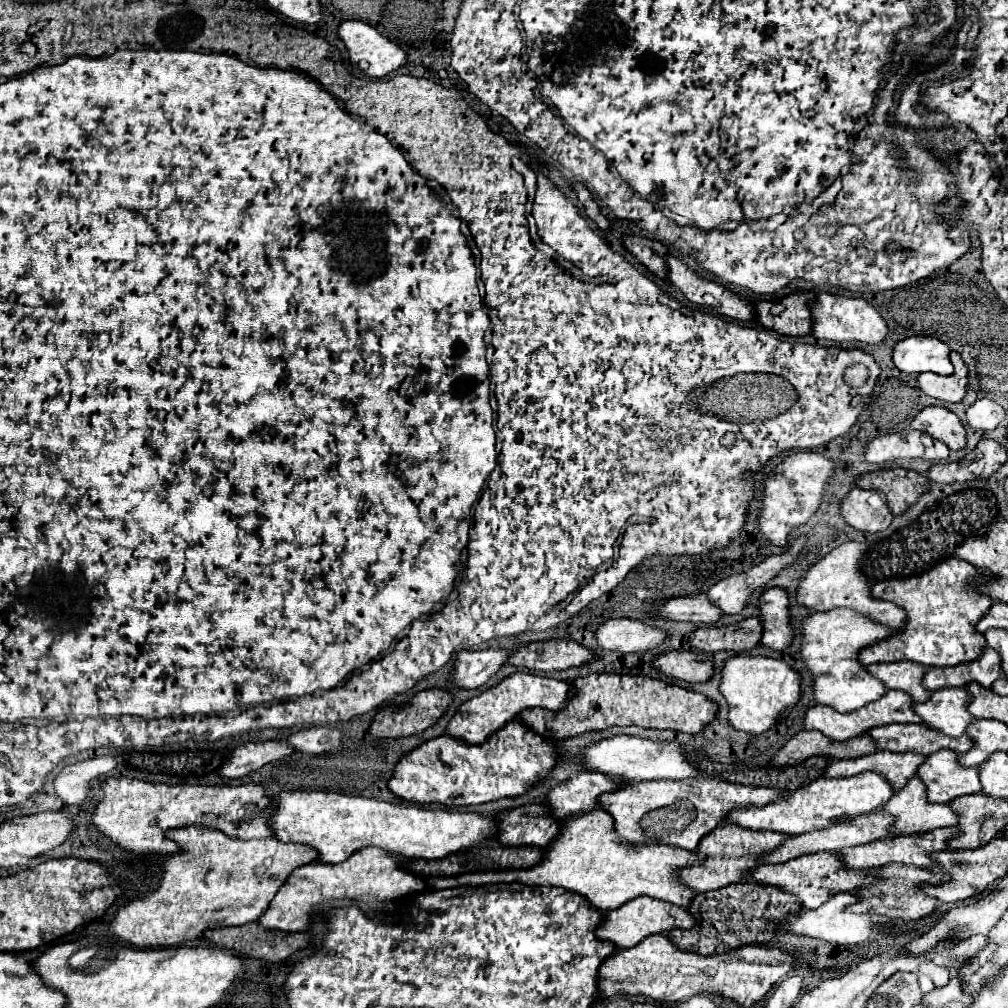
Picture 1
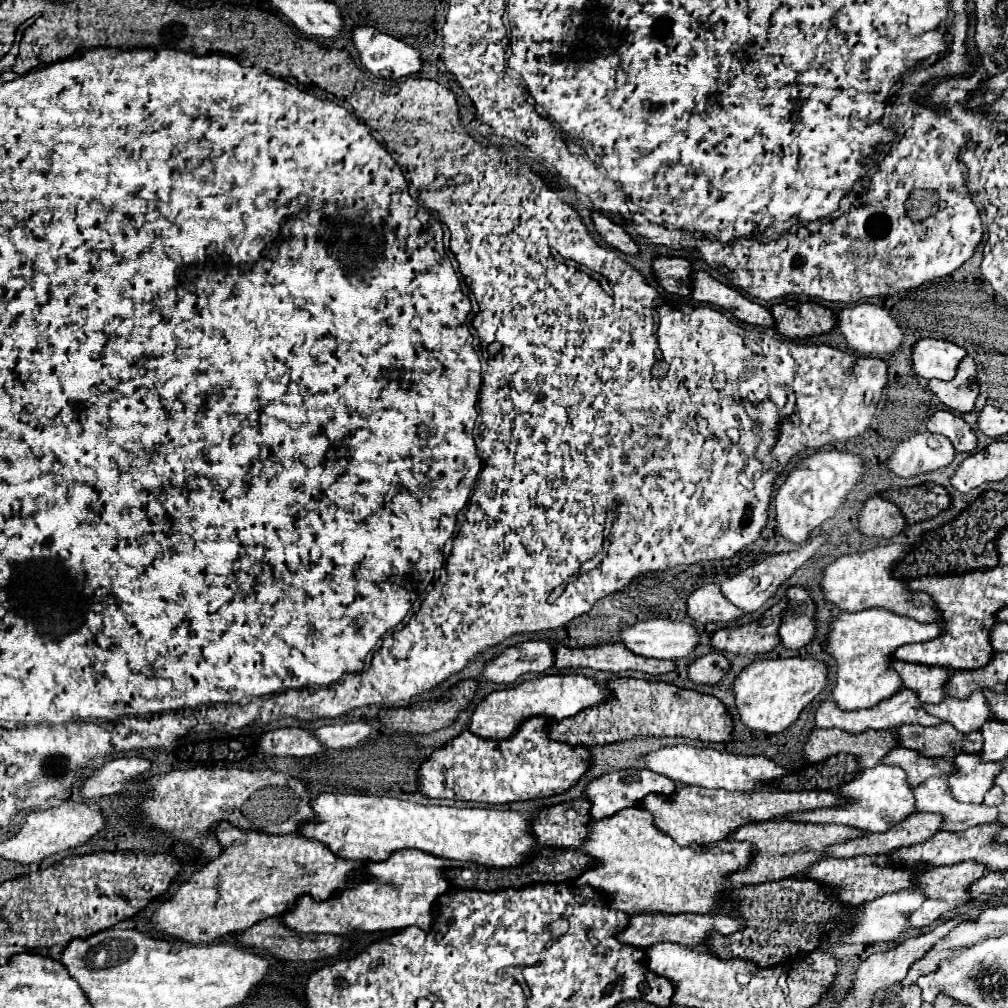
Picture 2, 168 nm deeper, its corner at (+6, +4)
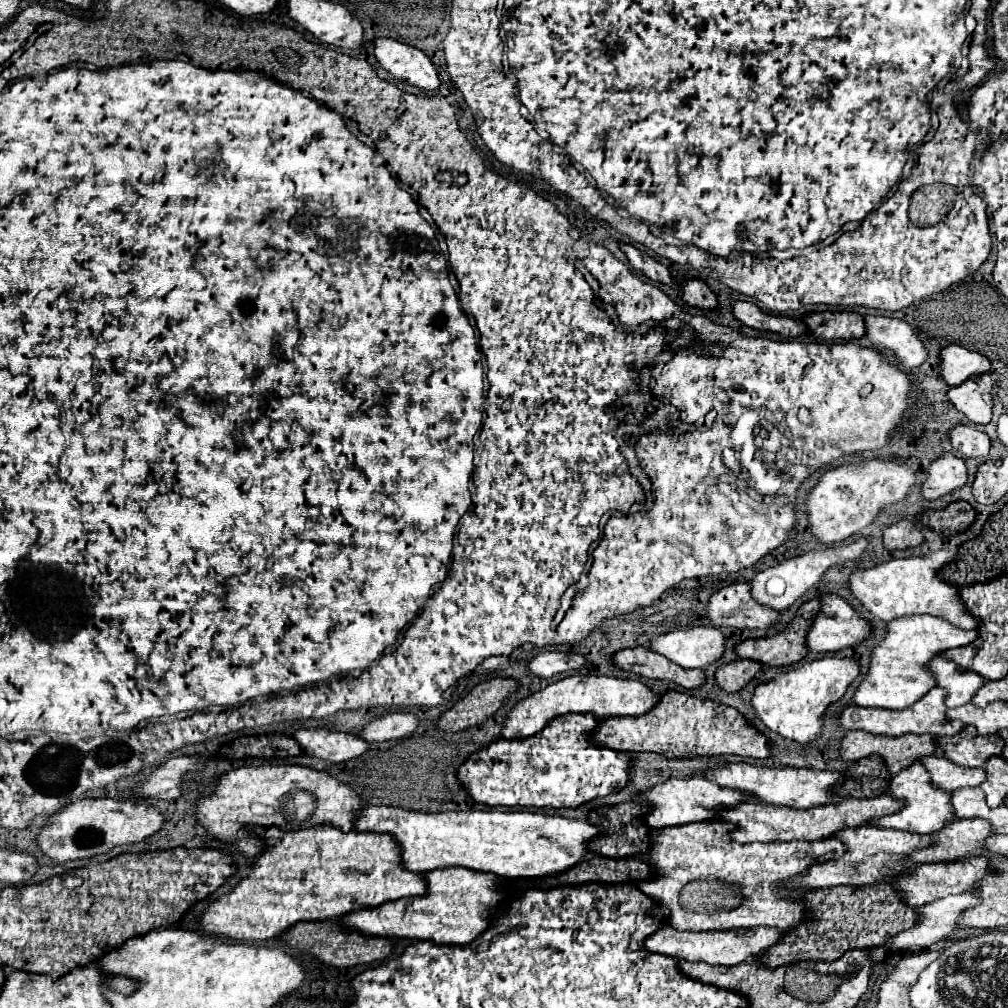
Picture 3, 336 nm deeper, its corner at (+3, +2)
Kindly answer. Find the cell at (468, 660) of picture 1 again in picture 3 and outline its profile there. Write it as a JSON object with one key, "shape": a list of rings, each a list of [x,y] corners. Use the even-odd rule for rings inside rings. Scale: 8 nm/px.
{"shape":[[[543,652],[531,660],[527,666],[535,676],[551,678],[555,674],[563,674],[569,670],[579,670],[587,664],[585,656],[575,652]]]}

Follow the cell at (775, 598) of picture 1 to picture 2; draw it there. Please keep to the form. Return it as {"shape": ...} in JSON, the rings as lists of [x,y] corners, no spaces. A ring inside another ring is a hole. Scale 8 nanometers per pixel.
{"shape":[[[802,586],[786,590],[786,610],[780,620],[780,644],[790,650],[800,650],[814,638],[814,604]]]}

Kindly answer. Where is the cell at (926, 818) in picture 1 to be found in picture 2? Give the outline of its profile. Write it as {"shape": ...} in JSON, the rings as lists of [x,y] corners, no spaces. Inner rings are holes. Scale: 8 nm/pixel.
{"shape":[[[928,778],[926,782],[914,788],[916,810],[918,812],[934,812],[942,816],[942,830],[960,832],[968,830],[968,826],[992,824],[998,814],[990,806],[984,804],[962,804],[956,802],[948,794],[948,786],[944,786],[944,778]]]}

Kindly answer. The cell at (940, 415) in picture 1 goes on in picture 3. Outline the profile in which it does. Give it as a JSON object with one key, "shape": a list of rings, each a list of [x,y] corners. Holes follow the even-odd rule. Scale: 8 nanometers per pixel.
{"shape":[[[957,426],[951,432],[953,448],[961,450],[967,458],[985,458],[991,448],[991,440],[985,432],[971,426]]]}

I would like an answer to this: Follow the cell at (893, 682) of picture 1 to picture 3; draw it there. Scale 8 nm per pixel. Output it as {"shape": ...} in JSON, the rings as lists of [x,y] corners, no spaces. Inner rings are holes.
{"shape":[[[939,658],[935,664],[935,676],[939,676],[939,686],[947,690],[947,708],[957,708],[973,700],[977,690],[987,682],[983,676],[971,670],[961,670],[953,660]]]}

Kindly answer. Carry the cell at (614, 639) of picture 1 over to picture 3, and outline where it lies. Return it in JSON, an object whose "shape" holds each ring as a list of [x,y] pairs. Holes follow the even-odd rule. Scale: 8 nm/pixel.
{"shape":[[[713,626],[675,630],[659,636],[651,648],[683,668],[705,668],[723,656],[725,634]]]}

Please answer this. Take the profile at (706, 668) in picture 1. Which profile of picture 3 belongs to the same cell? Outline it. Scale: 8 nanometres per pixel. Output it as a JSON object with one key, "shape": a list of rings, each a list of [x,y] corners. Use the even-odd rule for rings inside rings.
{"shape":[[[735,660],[719,668],[715,680],[727,694],[735,694],[745,688],[759,672],[763,672],[763,664],[755,660]]]}

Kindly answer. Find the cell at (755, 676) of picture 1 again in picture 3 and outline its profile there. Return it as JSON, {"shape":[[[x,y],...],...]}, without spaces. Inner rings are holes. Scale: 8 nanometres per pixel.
{"shape":[[[827,656],[815,662],[807,662],[797,670],[779,674],[775,680],[767,684],[759,684],[753,694],[753,708],[769,730],[799,744],[809,744],[821,734],[823,728],[821,716],[825,716],[829,704],[841,700],[849,684],[857,676],[859,676],[859,662],[851,658]]]}

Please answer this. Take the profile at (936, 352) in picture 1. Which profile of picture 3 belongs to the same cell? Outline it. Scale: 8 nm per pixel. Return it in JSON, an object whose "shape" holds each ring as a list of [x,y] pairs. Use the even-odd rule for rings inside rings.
{"shape":[[[951,344],[941,350],[941,376],[949,386],[963,384],[965,380],[987,374],[991,362],[973,350],[967,350],[959,344]]]}

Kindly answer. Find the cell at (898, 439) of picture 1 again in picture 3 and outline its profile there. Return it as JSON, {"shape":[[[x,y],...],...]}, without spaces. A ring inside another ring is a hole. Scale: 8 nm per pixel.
{"shape":[[[945,454],[943,458],[931,464],[927,480],[923,484],[923,498],[937,500],[961,488],[965,482],[967,482],[965,462],[953,454]]]}

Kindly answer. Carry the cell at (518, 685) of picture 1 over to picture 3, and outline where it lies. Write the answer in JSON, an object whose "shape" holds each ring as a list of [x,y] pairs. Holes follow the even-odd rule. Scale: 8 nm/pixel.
{"shape":[[[567,676],[541,692],[519,702],[505,720],[503,738],[529,738],[541,732],[551,718],[569,714],[569,712],[593,712],[597,718],[611,716],[641,716],[657,706],[661,694],[647,688],[639,680],[621,680],[609,676]]]}

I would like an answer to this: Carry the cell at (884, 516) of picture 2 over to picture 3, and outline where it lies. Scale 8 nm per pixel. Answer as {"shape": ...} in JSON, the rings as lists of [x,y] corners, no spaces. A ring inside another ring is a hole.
{"shape":[[[901,520],[889,528],[885,528],[883,544],[887,550],[905,550],[923,544],[923,532],[909,520]]]}

